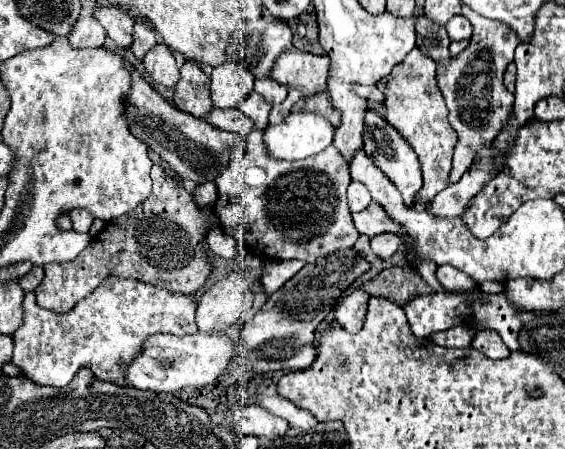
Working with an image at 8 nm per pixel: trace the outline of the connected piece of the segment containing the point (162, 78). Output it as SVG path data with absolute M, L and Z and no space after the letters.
M158 42L146 56L144 56L144 68L150 74L150 78L156 84L162 84L166 88L174 88L178 84L180 70L176 66L174 54L164 42Z

